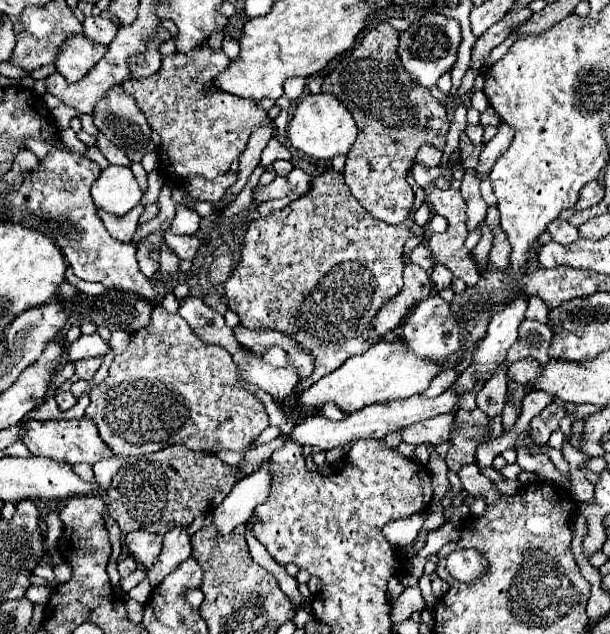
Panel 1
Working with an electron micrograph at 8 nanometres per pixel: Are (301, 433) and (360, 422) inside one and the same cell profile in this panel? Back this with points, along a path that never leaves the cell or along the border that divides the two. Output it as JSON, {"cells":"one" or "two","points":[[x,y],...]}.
{"cells":"one","points":[[332,435]]}

